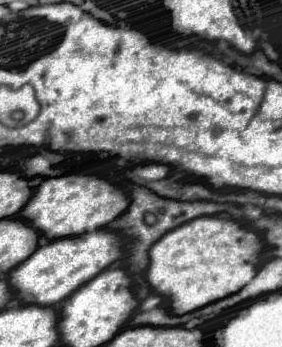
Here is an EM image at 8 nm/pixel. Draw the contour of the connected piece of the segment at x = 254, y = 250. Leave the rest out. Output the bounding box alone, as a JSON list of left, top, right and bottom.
[144,216,262,316]

